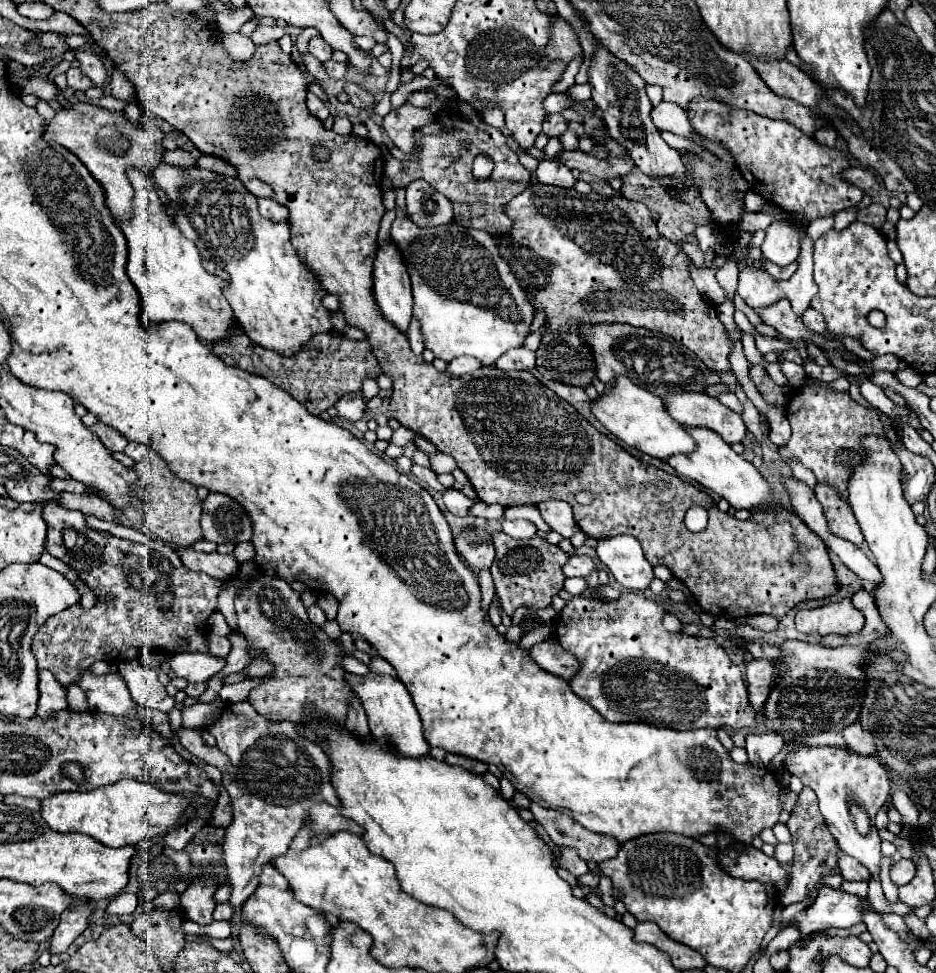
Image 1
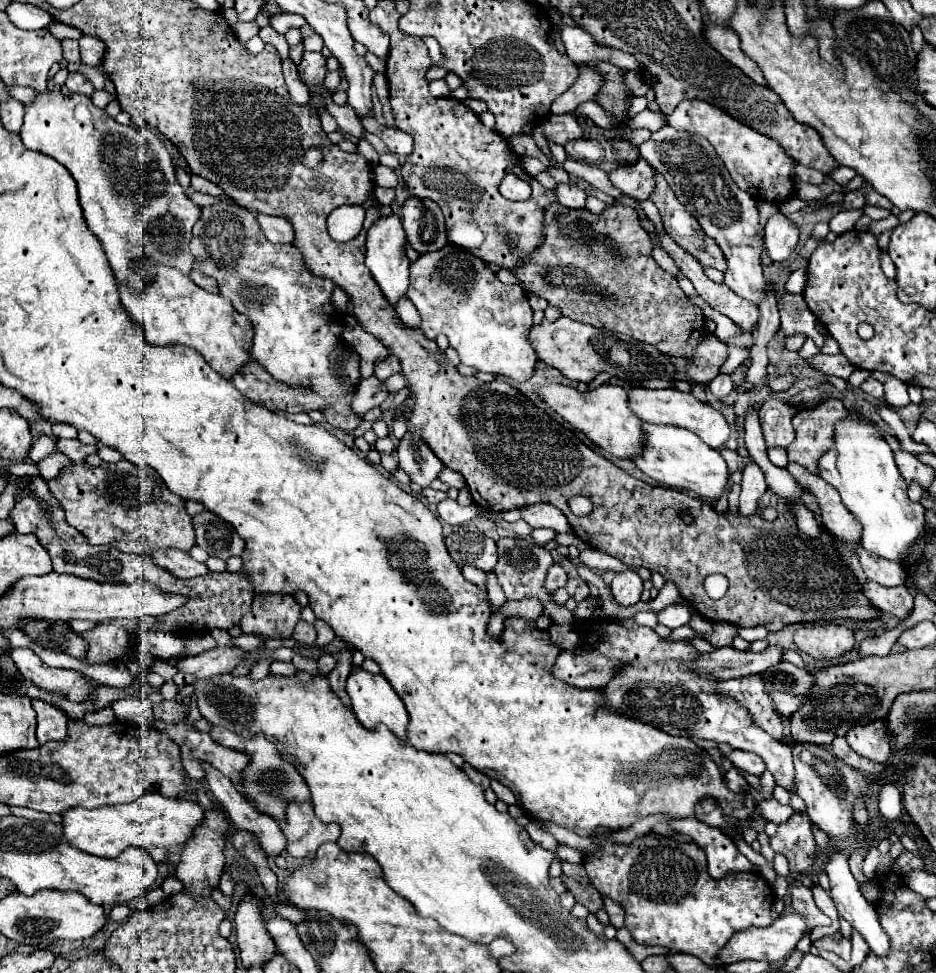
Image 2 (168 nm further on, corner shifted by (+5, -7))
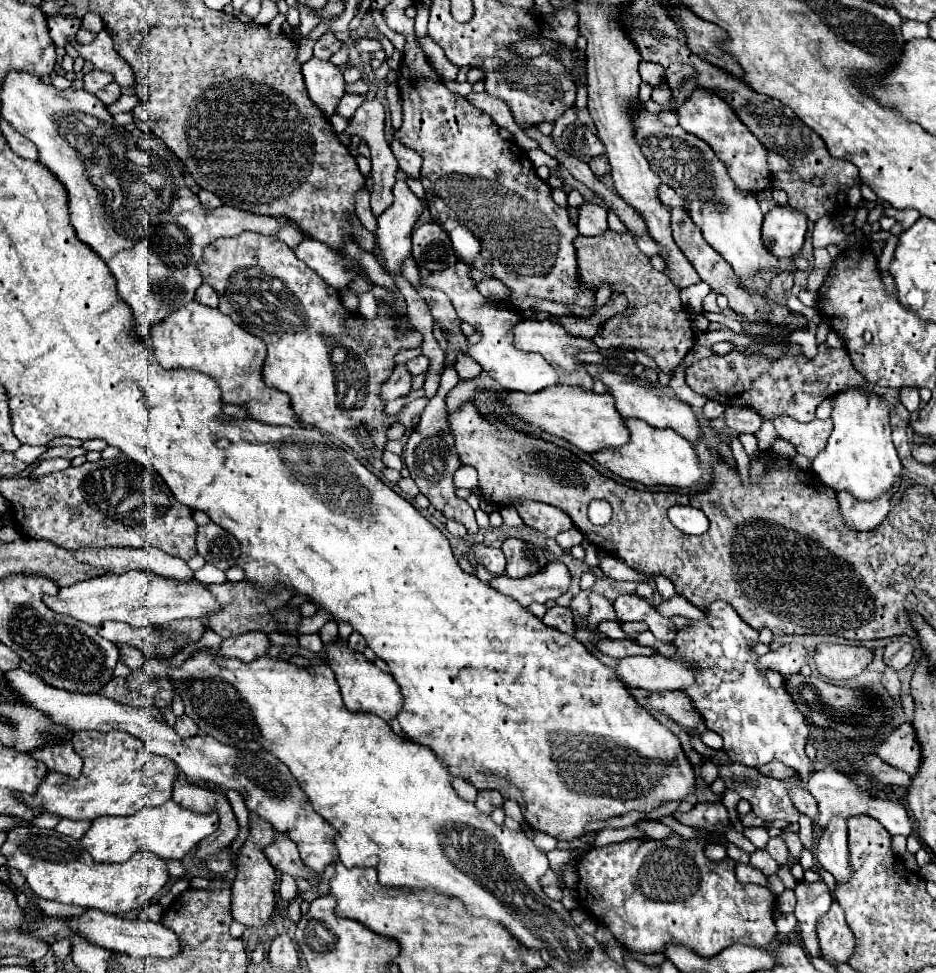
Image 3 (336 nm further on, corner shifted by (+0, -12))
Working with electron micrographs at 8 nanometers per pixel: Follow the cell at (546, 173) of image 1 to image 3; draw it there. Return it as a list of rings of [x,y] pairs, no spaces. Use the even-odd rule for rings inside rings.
[[[585,203],[579,209],[577,229],[581,235],[601,235],[607,231],[607,209],[595,203]]]

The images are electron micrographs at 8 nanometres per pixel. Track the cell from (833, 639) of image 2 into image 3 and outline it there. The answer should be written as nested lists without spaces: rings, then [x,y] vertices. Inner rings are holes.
[[[821,643],[815,651],[817,671],[829,681],[847,681],[859,677],[863,669],[873,661],[873,651],[859,645]]]

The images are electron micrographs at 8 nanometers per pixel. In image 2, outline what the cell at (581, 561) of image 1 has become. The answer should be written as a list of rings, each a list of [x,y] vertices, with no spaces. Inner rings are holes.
[[[554,564],[550,570],[548,570],[548,576],[546,576],[546,584],[550,590],[558,590],[558,588],[564,588],[566,582],[568,582],[568,572],[560,566],[560,564]]]

